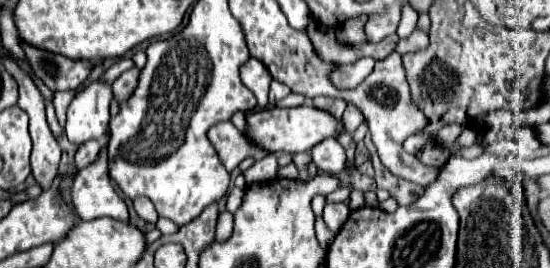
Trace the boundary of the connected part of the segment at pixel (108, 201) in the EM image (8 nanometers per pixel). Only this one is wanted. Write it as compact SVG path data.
M103 147L95 165L77 171L71 187L71 205L83 221L113 217L129 221L125 201L115 193L107 175L107 151Z

